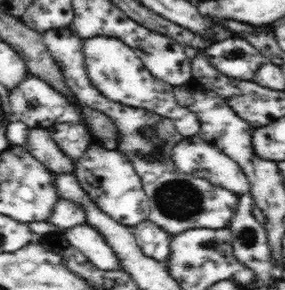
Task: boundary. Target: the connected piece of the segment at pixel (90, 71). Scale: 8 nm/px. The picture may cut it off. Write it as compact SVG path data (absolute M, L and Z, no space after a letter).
M95 36L83 39L83 52L87 75L96 89L113 102L133 108L144 108L174 122L184 138L199 136L200 124L197 115L181 106L175 98L173 85L157 79L146 70L142 60L130 46L118 38Z

